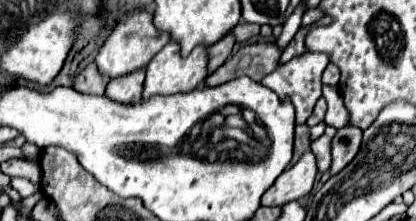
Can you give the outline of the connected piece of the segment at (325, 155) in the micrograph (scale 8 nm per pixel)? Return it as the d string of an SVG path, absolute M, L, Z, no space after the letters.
M327 126L324 135L316 141L312 141L312 153L316 157L316 167L320 173L326 173L331 165L331 141L336 134L336 129L332 126Z

